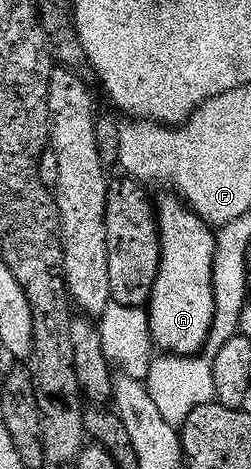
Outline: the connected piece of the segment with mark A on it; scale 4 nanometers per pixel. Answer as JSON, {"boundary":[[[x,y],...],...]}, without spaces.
{"boundary":[[[169,195],[160,201],[157,210],[158,233],[162,236],[162,262],[154,290],[150,296],[150,334],[154,336],[155,346],[163,354],[171,357],[192,357],[203,352],[206,341],[211,340],[210,332],[214,326],[214,312],[218,307],[214,298],[214,260],[218,238],[215,230],[193,209],[187,207],[177,196]]]}

